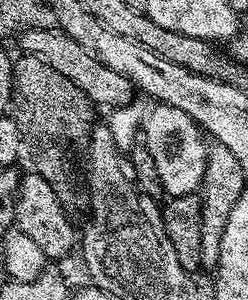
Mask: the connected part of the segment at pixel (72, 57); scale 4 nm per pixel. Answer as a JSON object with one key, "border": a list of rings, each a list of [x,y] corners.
{"border":[[[57,28],[27,30],[20,33],[20,40],[22,48],[20,51],[24,55],[39,58],[39,62],[47,62],[47,66],[59,70],[59,74],[63,74],[68,81],[79,86],[79,90],[83,90],[83,94],[87,94],[87,98],[94,106],[101,107],[102,104],[105,110],[112,110],[121,108],[134,99],[134,86],[126,76],[111,70],[111,66],[103,66],[103,62],[99,62],[99,58],[95,58],[90,52],[83,50],[83,46],[79,46],[79,42],[75,42],[75,38],[71,38],[65,32]]]}

